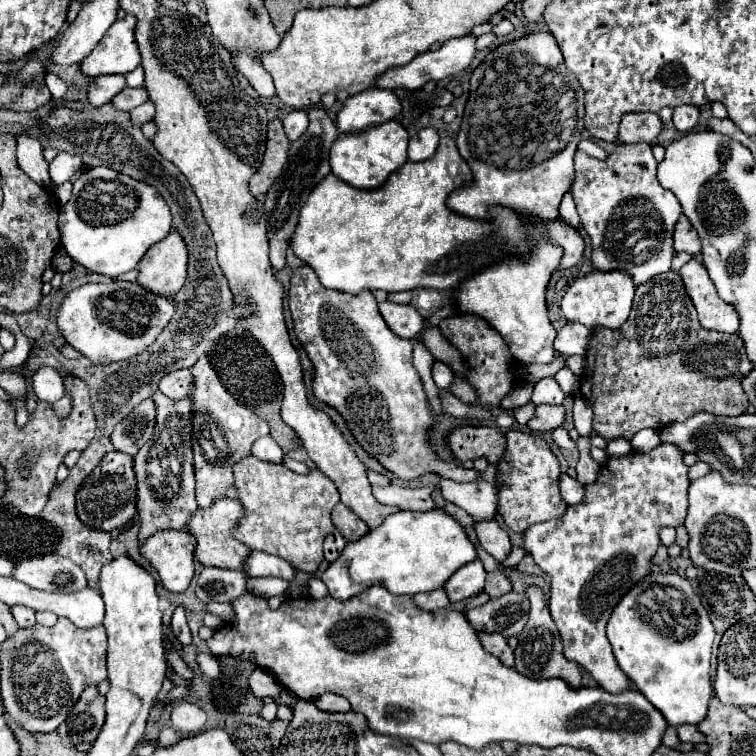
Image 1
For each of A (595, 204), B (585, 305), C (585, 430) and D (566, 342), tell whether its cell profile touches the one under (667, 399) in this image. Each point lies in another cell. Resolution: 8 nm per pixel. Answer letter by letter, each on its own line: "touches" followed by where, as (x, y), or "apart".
A: touches (654, 276)
B: touches (627, 317)
C: touches (591, 408)
D: touches (588, 343)

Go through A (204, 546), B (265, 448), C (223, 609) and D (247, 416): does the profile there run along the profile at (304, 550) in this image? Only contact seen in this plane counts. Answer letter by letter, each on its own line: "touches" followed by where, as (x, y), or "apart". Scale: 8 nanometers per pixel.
A: touches (236, 524)
B: touches (265, 460)
C: apart
D: touches (234, 464)

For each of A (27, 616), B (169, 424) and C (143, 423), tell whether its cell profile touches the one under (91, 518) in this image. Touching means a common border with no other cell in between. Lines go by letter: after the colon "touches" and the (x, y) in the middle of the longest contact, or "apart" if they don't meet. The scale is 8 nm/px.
A: apart
B: touches (135, 488)
C: touches (123, 452)

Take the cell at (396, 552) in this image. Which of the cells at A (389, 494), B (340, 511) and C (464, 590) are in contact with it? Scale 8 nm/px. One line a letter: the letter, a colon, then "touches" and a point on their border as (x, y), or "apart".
A: touches (418, 510)
B: touches (359, 537)
C: touches (456, 570)

